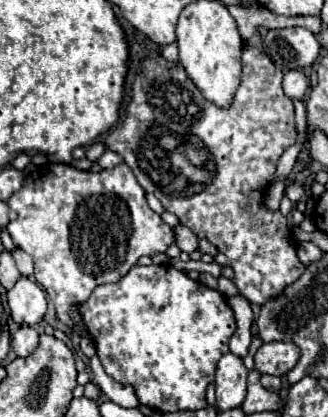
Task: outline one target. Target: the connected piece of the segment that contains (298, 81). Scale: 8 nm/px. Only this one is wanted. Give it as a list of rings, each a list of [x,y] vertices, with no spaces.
[[[292,69],[284,75],[284,83],[282,89],[290,99],[302,99],[308,91],[308,77],[304,75],[302,69]]]

